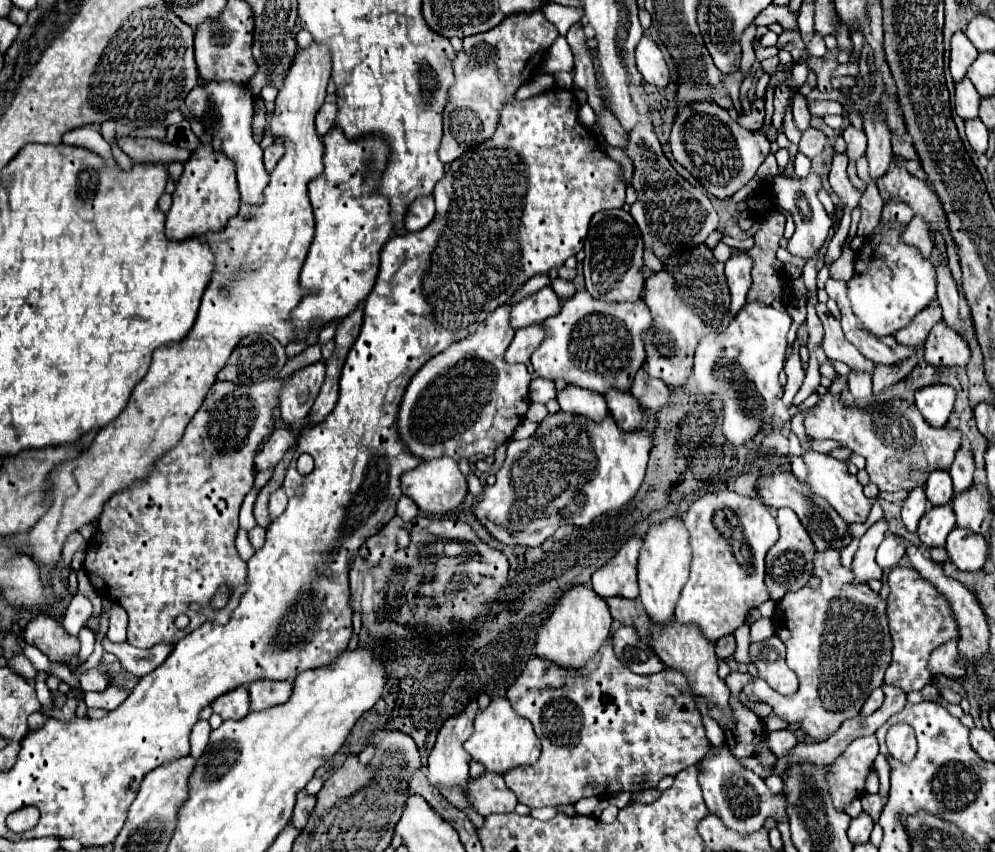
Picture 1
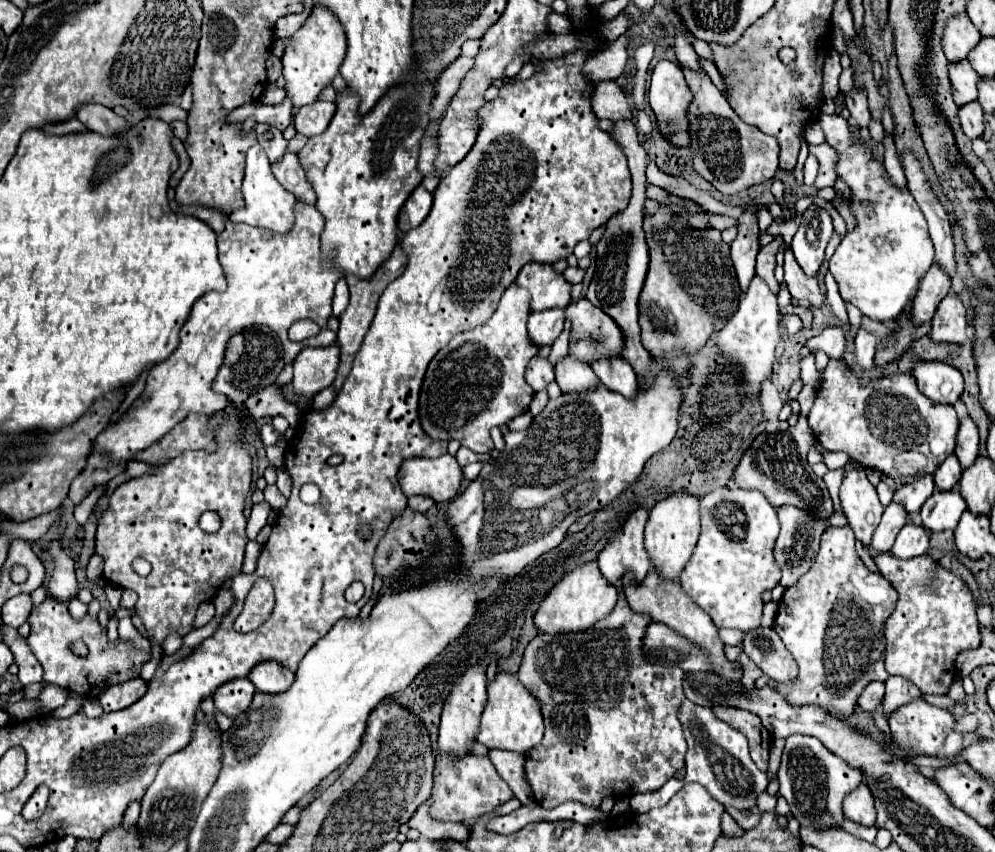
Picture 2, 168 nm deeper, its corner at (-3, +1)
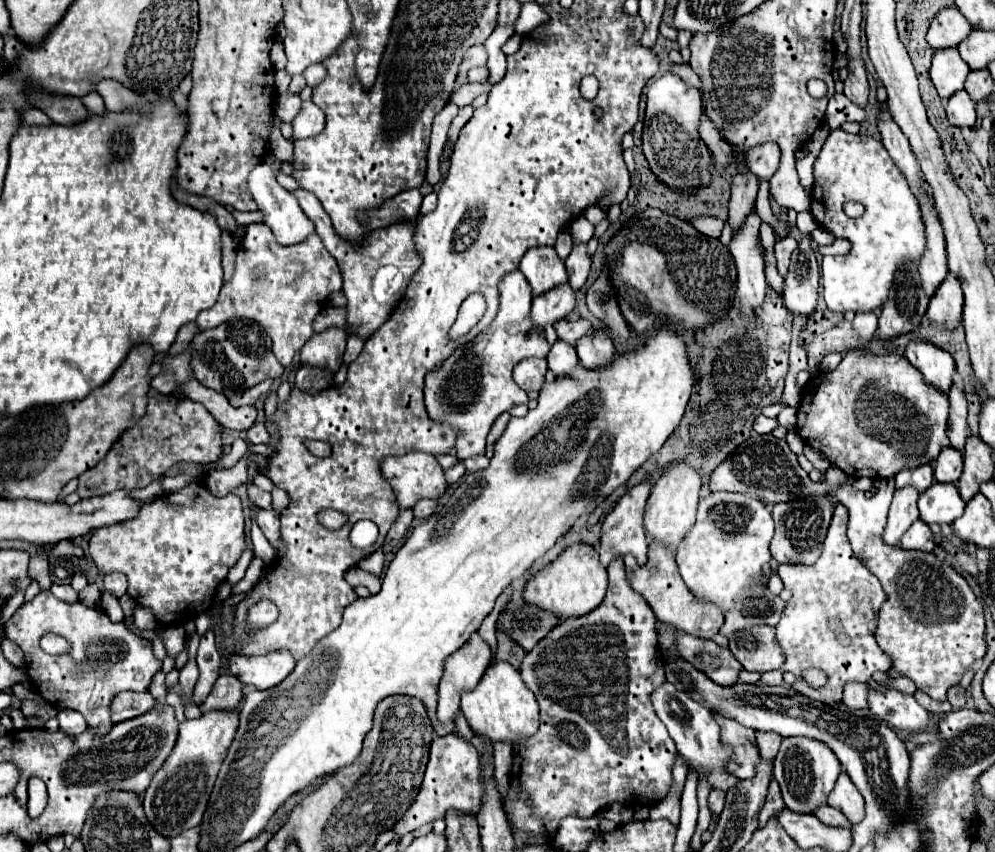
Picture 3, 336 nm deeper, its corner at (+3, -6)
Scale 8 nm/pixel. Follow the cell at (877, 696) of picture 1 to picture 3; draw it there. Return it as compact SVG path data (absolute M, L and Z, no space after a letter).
M846 683L844 687L844 695L842 695L842 703L852 709L852 711L858 711L858 709L868 709L868 703L866 703L866 697L868 697L868 685L866 683Z

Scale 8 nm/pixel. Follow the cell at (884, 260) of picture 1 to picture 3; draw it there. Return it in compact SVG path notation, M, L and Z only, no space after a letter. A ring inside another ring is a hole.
M842 129L832 131L814 163L814 187L812 187L810 211L814 221L820 227L826 227L826 231L830 231L836 239L842 239L842 237L848 239L852 245L848 255L822 259L822 295L828 309L840 311L840 313L880 311L892 287L892 279L898 265L906 259L912 259L914 263L918 263L926 245L920 205L914 199L914 193L910 191L906 177L898 171L898 167L894 167L888 151L882 147L882 141L868 135L850 135ZM846 201L862 203L866 207L864 215L860 219L846 217L846 213L842 211L842 205Z

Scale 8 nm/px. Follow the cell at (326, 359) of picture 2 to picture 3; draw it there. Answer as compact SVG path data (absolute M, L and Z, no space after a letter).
M330 327L322 333L314 333L314 339L308 339L300 351L302 363L326 367L332 373L342 365L342 355L346 349L346 331L342 327Z

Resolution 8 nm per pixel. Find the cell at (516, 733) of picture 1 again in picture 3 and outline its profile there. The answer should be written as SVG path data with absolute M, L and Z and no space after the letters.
M494 661L482 679L478 681L478 687L474 691L466 691L462 695L462 713L466 715L470 727L488 737L490 741L520 741L538 731L538 701L534 693L526 687L526 683L520 677L520 671L514 669L506 661Z

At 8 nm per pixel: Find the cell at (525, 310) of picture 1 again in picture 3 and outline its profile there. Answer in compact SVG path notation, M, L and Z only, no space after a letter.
M534 247L534 251L528 251L520 261L520 271L526 275L534 297L568 281L564 261L554 247Z

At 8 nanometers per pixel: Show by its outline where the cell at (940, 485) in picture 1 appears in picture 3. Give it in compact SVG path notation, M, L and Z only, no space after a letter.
M944 447L934 461L934 477L942 483L956 483L962 475L964 459L960 451L954 451L954 447Z

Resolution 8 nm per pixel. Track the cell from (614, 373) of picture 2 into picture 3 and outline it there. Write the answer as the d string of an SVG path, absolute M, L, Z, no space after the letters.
M594 329L594 335L586 335L576 343L578 359L586 369L598 369L614 359L614 343L602 329Z

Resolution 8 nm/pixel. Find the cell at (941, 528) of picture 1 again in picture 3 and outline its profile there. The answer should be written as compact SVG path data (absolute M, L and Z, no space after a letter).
M934 481L924 493L920 493L918 509L920 519L930 523L954 523L964 513L964 501L958 495L958 487L954 483L938 483Z

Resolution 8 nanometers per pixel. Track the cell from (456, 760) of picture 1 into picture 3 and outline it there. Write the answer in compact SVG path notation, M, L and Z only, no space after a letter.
M474 633L454 655L446 657L444 675L438 687L438 719L442 723L456 719L462 691L470 691L478 685L490 661L492 649L478 633Z

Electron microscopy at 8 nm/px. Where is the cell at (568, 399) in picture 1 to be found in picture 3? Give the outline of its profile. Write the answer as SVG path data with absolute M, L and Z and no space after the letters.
M558 339L548 353L548 367L554 371L556 377L566 377L576 365L578 365L576 349L570 347L570 343L562 343L562 339Z

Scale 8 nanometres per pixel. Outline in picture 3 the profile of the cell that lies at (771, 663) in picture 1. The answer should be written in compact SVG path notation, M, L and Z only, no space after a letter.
M750 625L728 635L728 649L746 671L774 671L784 665L784 651L774 639L774 627Z

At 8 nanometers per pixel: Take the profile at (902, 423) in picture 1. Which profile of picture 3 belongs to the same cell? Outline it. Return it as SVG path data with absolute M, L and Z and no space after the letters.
M852 349L844 355L842 363L834 369L834 371L828 371L828 373L818 373L814 375L804 387L802 387L802 403L798 407L798 423L796 423L796 429L798 429L798 435L814 449L820 449L832 465L840 467L846 475L850 477L870 477L870 479L892 479L898 471L902 469L914 469L918 465L924 465L924 463L932 463L938 453L942 451L942 447L948 447L948 437L946 437L946 421L948 421L948 397L946 393L938 391L936 387L930 387L930 383L926 383L922 379L922 373L910 365L910 361L906 357L900 357L900 355L874 355L870 353L868 349Z

